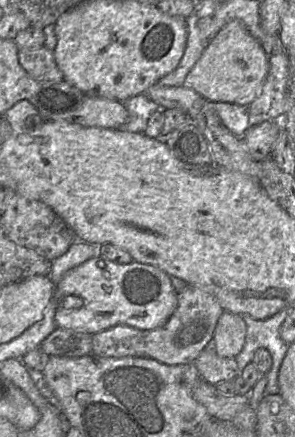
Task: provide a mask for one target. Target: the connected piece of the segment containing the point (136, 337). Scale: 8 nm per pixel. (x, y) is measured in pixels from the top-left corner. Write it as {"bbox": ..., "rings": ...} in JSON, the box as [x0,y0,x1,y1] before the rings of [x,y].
{"bbox":[92,285,225,365],"rings":[[[193,285],[178,293],[178,304],[161,327],[140,330],[125,325],[116,325],[92,335],[92,353],[99,357],[148,357],[168,365],[183,365],[194,362],[213,338],[216,324],[225,310],[216,298]]]}

